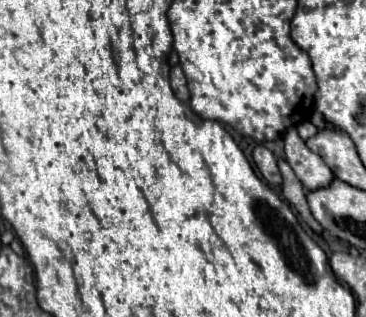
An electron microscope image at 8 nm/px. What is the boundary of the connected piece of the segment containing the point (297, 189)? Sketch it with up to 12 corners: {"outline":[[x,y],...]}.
{"outline":[[278,159],[284,177],[282,195],[296,207],[300,217],[316,233],[322,231],[314,221],[302,183],[284,159]]}

